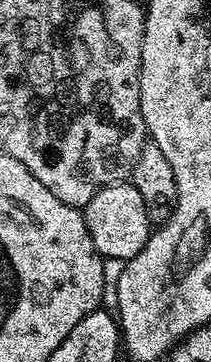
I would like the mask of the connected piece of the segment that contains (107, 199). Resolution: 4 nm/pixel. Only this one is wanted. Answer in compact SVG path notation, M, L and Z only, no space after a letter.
M118 182L100 188L95 198L85 204L83 215L91 242L95 242L95 250L105 260L126 261L135 258L135 254L139 254L139 250L143 250L149 241L149 207L143 202L143 194L139 194L131 182Z

